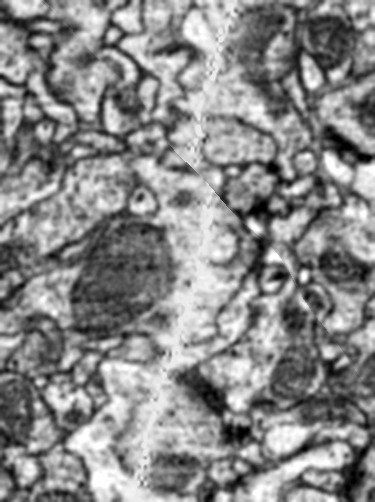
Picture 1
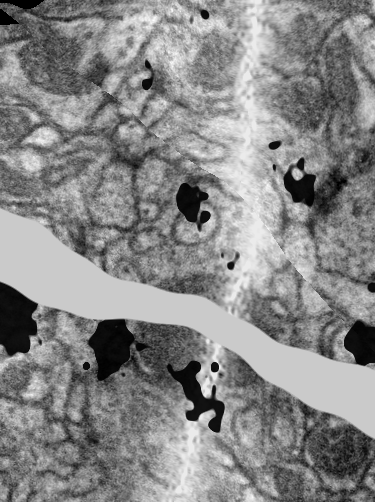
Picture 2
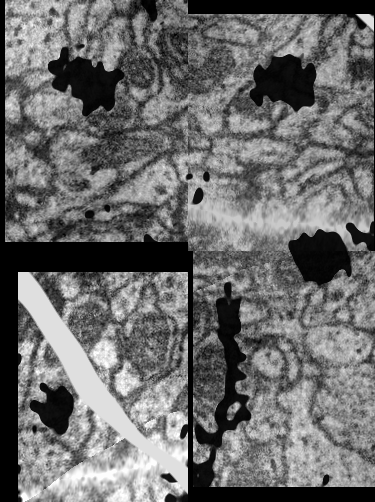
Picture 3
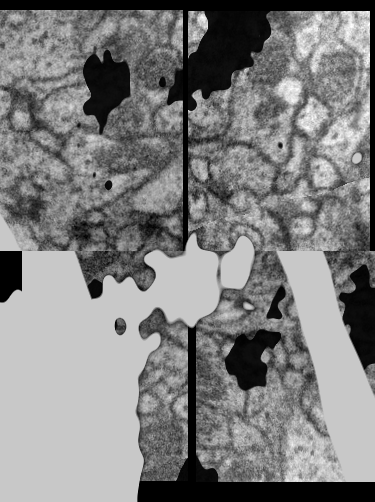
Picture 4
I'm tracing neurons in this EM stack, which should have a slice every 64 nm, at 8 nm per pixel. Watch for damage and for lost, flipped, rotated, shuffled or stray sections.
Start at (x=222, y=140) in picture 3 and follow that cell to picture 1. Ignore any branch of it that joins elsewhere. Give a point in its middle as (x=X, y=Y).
(x=104, y=143)

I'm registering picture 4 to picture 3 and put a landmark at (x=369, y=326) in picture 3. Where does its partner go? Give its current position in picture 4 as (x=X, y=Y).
(x=8, y=84)

